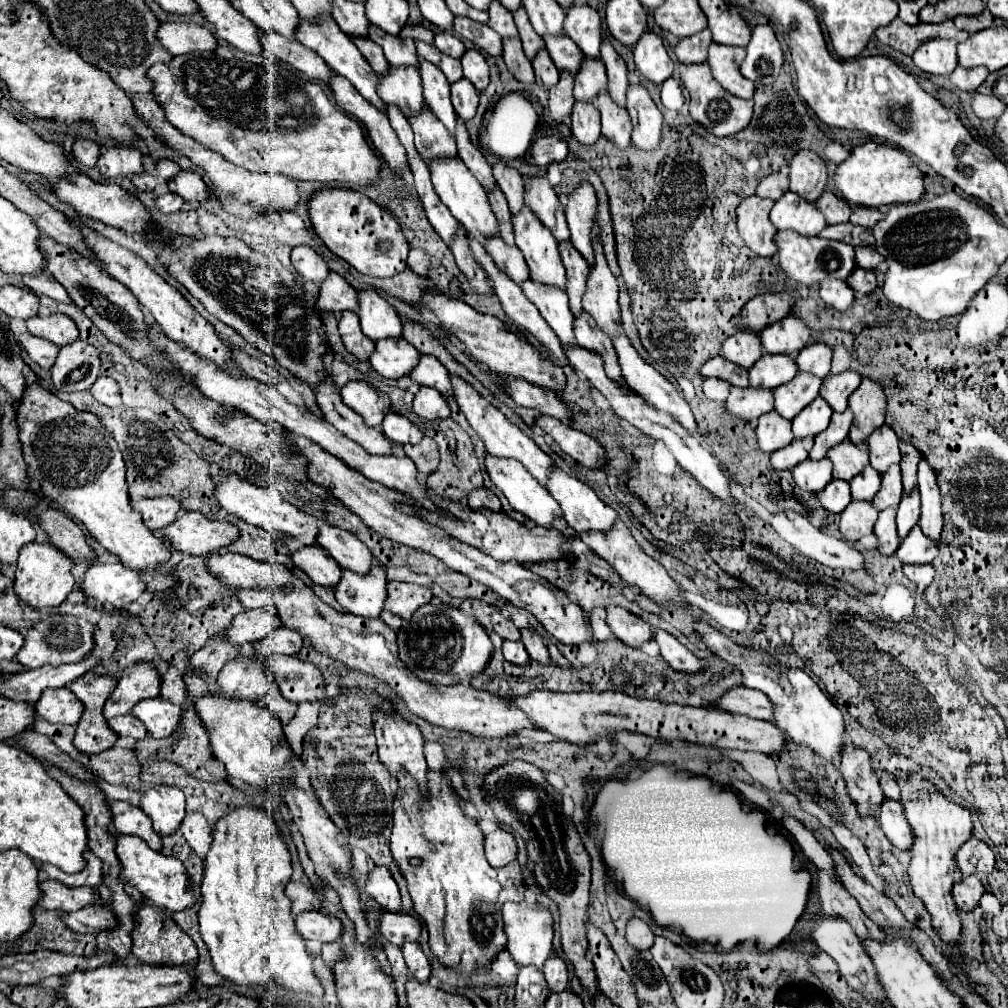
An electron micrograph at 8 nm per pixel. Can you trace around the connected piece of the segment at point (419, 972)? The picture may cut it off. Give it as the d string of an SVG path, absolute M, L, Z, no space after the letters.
M408 941L408 945L404 945L402 953L404 953L406 965L408 965L412 977L414 977L416 981L420 981L420 983L428 981L428 977L430 977L430 961L428 961L428 957L424 955L420 943L418 943L418 941Z

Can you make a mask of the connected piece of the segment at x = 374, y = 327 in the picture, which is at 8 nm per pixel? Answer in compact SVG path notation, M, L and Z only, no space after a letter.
M374 289L358 291L358 301L360 301L358 317L360 317L362 331L372 341L402 335L402 321L398 317L398 313Z

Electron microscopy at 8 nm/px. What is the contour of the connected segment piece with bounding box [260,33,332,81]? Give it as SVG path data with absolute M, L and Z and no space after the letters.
M260 33L260 41L264 47L264 57L272 53L276 59L282 59L294 65L298 71L306 73L310 79L320 79L320 81L330 79L332 69L320 59L320 55L312 53L312 49L304 47L296 39L280 37L280 33Z

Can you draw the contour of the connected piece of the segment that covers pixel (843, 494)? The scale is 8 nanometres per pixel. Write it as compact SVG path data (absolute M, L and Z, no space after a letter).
M832 479L826 485L826 489L820 493L820 501L822 501L822 507L828 509L830 513L842 513L848 507L848 503L852 501L848 481Z

